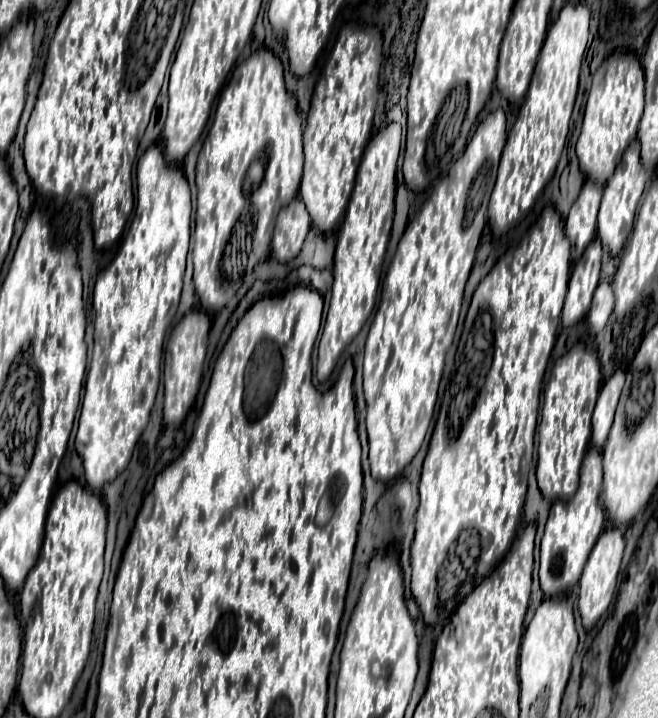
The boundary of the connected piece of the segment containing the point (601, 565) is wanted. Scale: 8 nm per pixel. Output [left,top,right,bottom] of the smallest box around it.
[579,528,625,630]

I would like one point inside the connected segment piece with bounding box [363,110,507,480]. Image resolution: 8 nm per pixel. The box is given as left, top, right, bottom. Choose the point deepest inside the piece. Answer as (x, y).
(405, 351)

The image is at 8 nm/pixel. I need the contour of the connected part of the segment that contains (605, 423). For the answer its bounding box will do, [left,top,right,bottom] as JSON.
[591,370,625,448]

